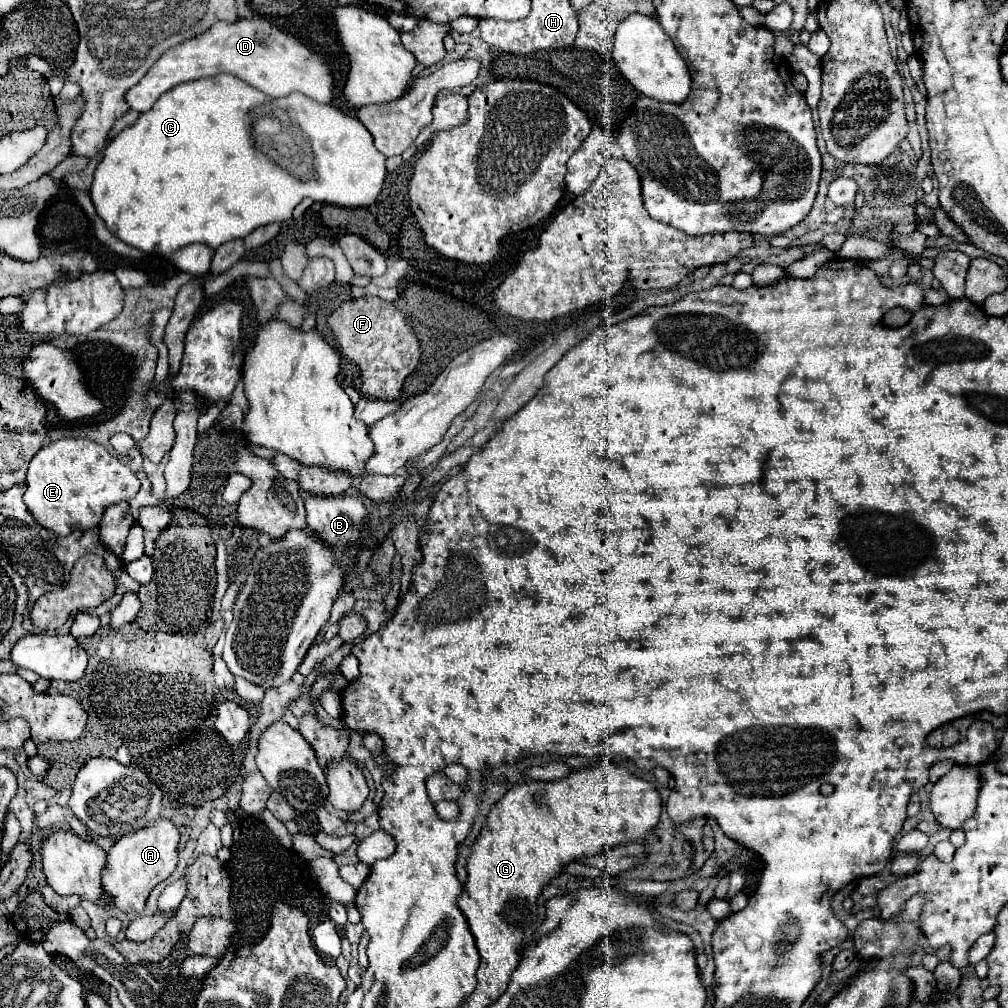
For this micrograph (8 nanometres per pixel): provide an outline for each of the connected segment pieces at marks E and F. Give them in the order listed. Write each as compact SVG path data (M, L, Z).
M61 438L43 446L33 456L23 498L29 512L43 528L67 536L73 530L97 528L107 506L133 498L139 492L139 486L135 474L103 446L87 438Z
M363 296L357 300L343 302L331 316L329 328L335 338L337 352L361 370L363 394L367 398L397 400L401 394L403 380L413 372L421 358L419 338L413 328L405 322L401 310L383 298Z

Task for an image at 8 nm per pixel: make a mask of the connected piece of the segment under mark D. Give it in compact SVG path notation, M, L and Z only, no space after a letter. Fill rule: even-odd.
M243 18L237 22L215 22L207 32L167 50L151 66L143 80L127 92L127 102L133 110L147 112L163 92L175 88L177 84L209 78L221 72L235 74L273 98L301 92L321 104L329 104L333 100L333 72L325 64L323 56L307 48L295 34L275 28L263 18Z

